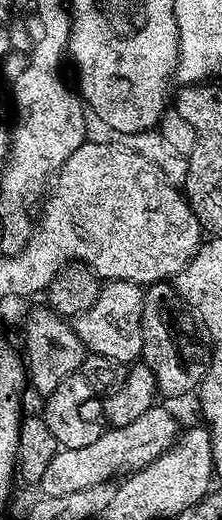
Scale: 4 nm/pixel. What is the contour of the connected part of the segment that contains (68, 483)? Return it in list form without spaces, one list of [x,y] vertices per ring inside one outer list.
[[[152,406],[145,410],[145,414],[137,418],[137,422],[129,422],[123,428],[108,427],[101,434],[101,438],[97,438],[97,442],[89,442],[89,446],[81,446],[78,450],[60,450],[45,469],[45,478],[41,481],[42,495],[56,496],[73,494],[77,490],[89,490],[89,486],[114,481],[114,476],[122,477],[141,470],[146,464],[169,451],[180,435],[181,428],[175,425],[174,418],[165,409],[159,407]]]

